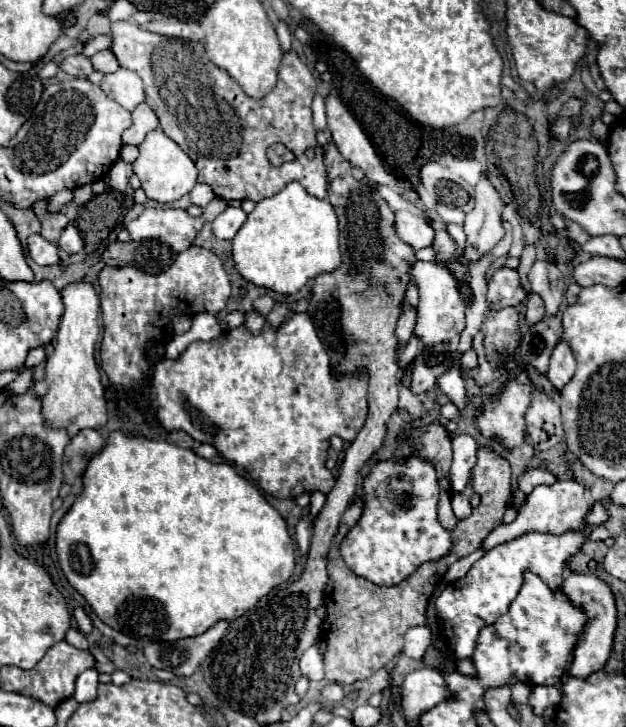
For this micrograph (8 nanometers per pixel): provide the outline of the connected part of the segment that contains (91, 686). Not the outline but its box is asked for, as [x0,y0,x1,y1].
[74,670,98,702]

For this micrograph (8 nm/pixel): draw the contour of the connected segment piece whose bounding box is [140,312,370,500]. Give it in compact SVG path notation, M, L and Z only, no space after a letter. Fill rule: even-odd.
M292 314L290 320L282 322L278 328L274 328L270 322L264 324L264 328L258 334L252 334L246 326L238 326L234 330L224 332L220 338L208 340L208 342L192 342L178 358L160 358L154 368L152 368L152 382L146 384L144 392L140 394L140 400L144 400L148 404L148 412L152 412L160 426L166 428L168 432L172 430L184 430L186 434L190 434L194 440L204 442L204 444L212 444L220 456L224 456L228 462L236 464L236 466L244 466L246 472L252 476L252 480L268 494L276 496L276 498L288 498L294 500L300 494L312 494L312 492L324 492L328 494L334 488L334 476L332 472L326 468L326 460L328 460L328 450L330 450L330 438L332 436L340 436L344 442L352 442L358 432L362 430L364 422L366 422L366 414L368 414L368 370L360 368L360 372L354 374L342 374L342 376L334 376L332 374L332 366L330 366L330 356L324 350L324 344L318 338L318 332L314 328L314 322L310 318L310 314Z

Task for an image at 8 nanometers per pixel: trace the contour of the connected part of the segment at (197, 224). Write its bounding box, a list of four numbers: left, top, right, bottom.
[126,198,226,254]

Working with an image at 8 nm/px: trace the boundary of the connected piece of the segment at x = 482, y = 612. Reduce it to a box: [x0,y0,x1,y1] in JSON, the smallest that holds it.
[436,500,608,660]

